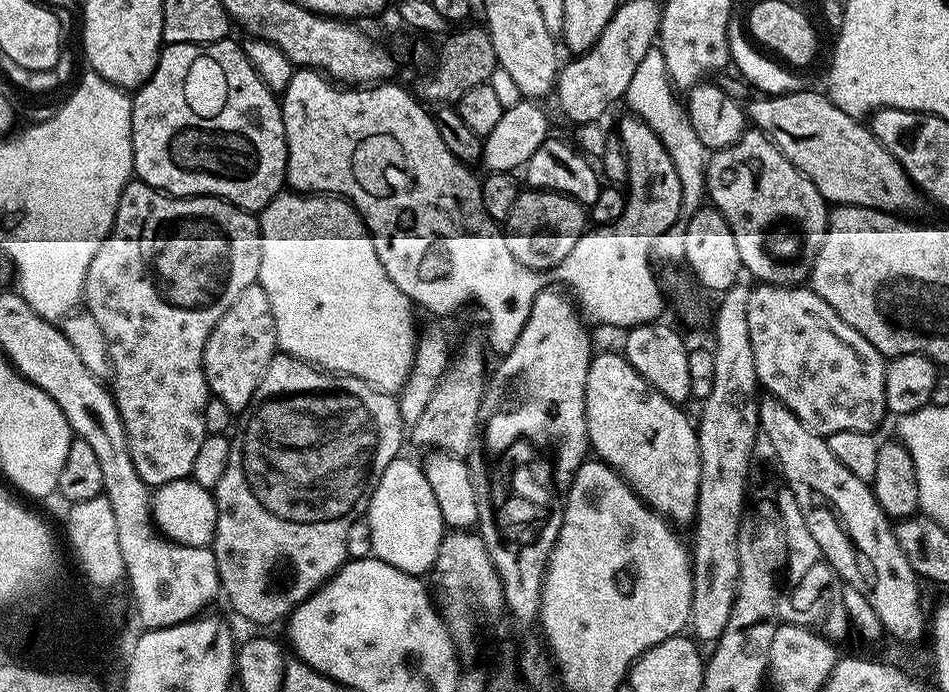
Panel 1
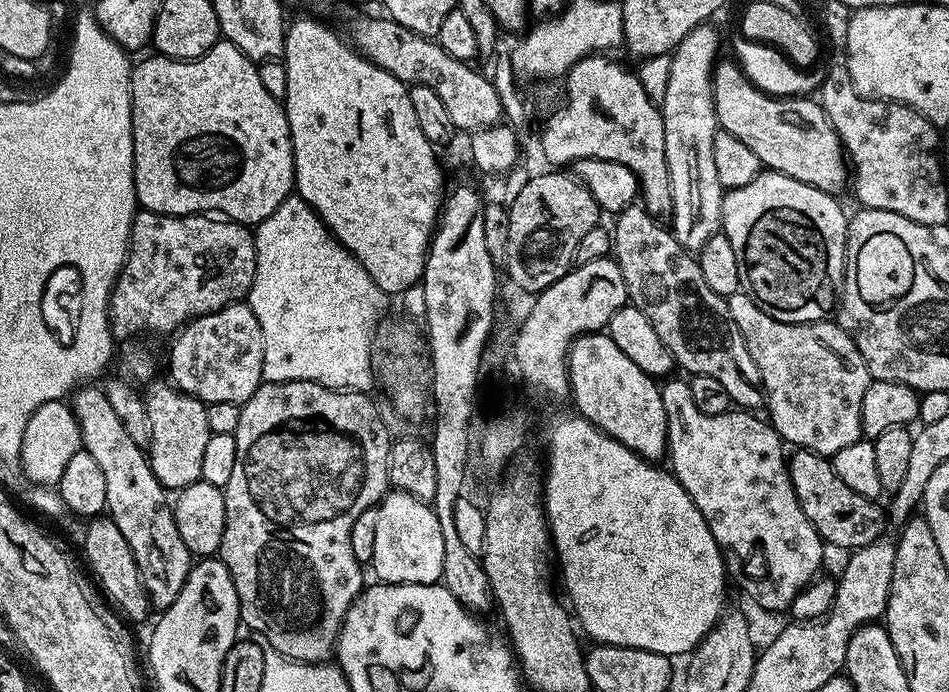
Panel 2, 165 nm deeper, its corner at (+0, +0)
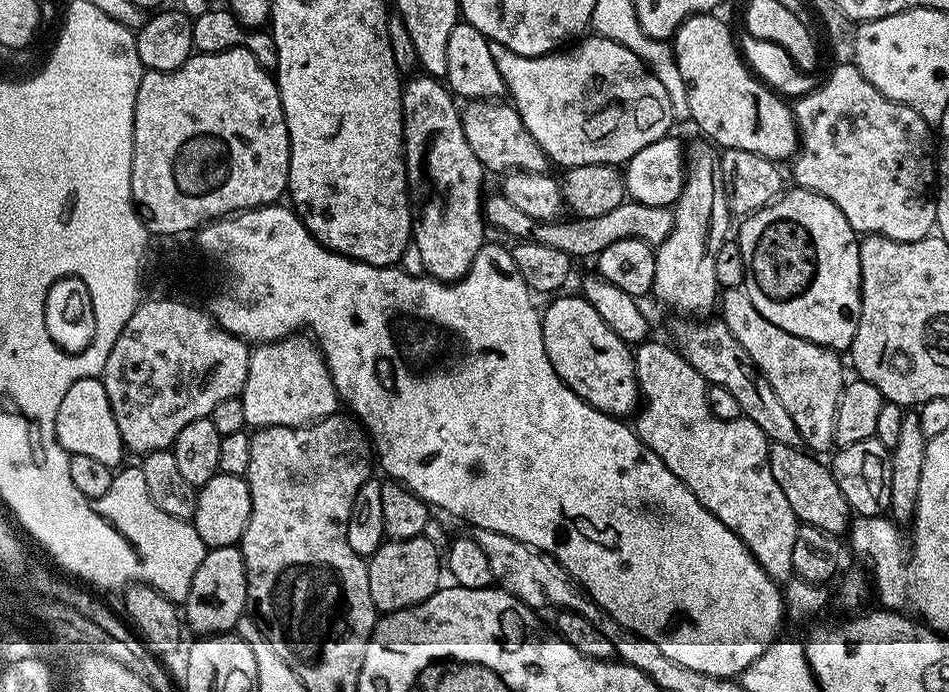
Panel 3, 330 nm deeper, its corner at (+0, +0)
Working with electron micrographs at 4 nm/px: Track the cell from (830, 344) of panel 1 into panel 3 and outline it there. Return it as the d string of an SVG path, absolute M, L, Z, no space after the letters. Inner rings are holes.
M743 287L723 289L722 308L723 304L724 325L742 342L742 350L750 354L756 369L770 382L774 394L778 394L778 402L782 402L794 426L798 426L803 447L816 454L831 453L836 444L836 415L846 383L841 353L798 338L774 326L774 322L766 322L766 318L754 310L754 302L750 302Z

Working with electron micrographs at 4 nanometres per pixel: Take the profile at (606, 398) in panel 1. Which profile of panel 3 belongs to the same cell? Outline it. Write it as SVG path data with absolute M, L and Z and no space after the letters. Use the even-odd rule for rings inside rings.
M560 294L548 309L543 309L544 345L546 354L562 382L574 390L590 406L608 416L628 418L641 403L640 383L636 381L636 357L633 349L590 306L583 295Z

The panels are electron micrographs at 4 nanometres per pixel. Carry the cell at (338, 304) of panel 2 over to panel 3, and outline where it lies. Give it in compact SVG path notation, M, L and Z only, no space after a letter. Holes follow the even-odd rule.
M293 334L285 336L283 340L261 343L251 349L251 354L250 370L246 374L246 386L242 393L246 423L253 424L257 430L273 426L290 428L304 426L309 422L319 422L324 417L338 412L336 387L331 374L328 373L328 365L324 363L324 354L307 335Z

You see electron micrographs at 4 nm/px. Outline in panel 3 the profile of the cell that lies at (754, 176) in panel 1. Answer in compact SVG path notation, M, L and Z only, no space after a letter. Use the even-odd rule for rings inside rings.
M792 186L777 196L772 203L767 204L765 208L760 208L757 212L743 217L739 224L738 243L742 250L742 258L746 262L746 274L742 287L747 292L750 302L754 302L754 310L758 310L758 314L762 314L762 318L766 318L766 322L774 322L774 326L778 326L798 338L806 338L810 342L833 350L851 349L860 321L860 240L858 233L850 226L850 222L846 222L846 214L842 214L842 210L838 210L838 206L834 206L834 202L830 202L830 198L799 186Z

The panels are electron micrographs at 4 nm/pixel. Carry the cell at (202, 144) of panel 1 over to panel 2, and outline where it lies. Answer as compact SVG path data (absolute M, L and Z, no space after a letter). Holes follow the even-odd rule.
M221 39L206 54L196 60L172 60L168 56L152 54L149 60L133 67L130 72L132 85L132 145L134 146L134 186L137 205L145 212L157 212L163 216L195 216L197 214L219 214L237 224L255 226L270 218L274 210L287 196L293 195L296 179L296 163L292 157L292 135L288 125L288 114L279 100L270 96L262 86L260 69L238 46Z

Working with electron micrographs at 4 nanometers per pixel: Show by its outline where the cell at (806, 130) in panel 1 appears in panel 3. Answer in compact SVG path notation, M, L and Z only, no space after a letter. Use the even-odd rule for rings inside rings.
M701 14L698 16L691 16L682 22L682 26L672 37L671 46L673 52L676 53L676 61L678 62L678 70L682 70L682 82L686 82L686 90L688 91L688 101L690 102L690 120L691 123L696 123L701 128L703 135L707 137L711 143L719 146L721 149L733 148L734 150L750 150L750 154L762 154L762 158L767 160L775 160L777 162L791 161L792 157L796 155L797 147L800 143L800 133L796 131L796 117L793 109L788 108L783 104L785 101L773 89L769 88L767 84L761 82L754 75L751 68L748 67L739 47L737 41L732 40L732 32L723 24L722 21L716 17L716 14Z

